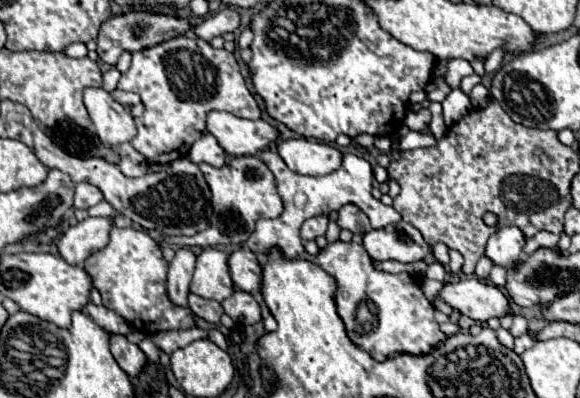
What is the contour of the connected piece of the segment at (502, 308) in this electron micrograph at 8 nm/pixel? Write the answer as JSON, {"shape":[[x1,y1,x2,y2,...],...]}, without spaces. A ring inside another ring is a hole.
{"shape":[[463,278,459,282,445,284,439,298,477,322,487,322,489,318,503,318,511,312,509,300,501,292,501,288,479,278]]}

